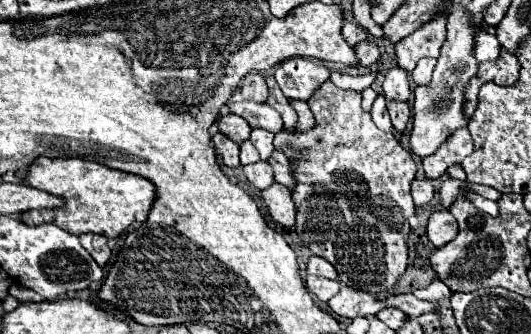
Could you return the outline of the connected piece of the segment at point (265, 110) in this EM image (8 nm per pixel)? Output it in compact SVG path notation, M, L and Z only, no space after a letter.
M243 100L243 102L231 104L229 110L239 114L239 116L243 116L249 122L251 128L265 128L265 130L269 130L273 134L283 128L281 114L277 110L273 110L269 104L259 104L259 102Z

